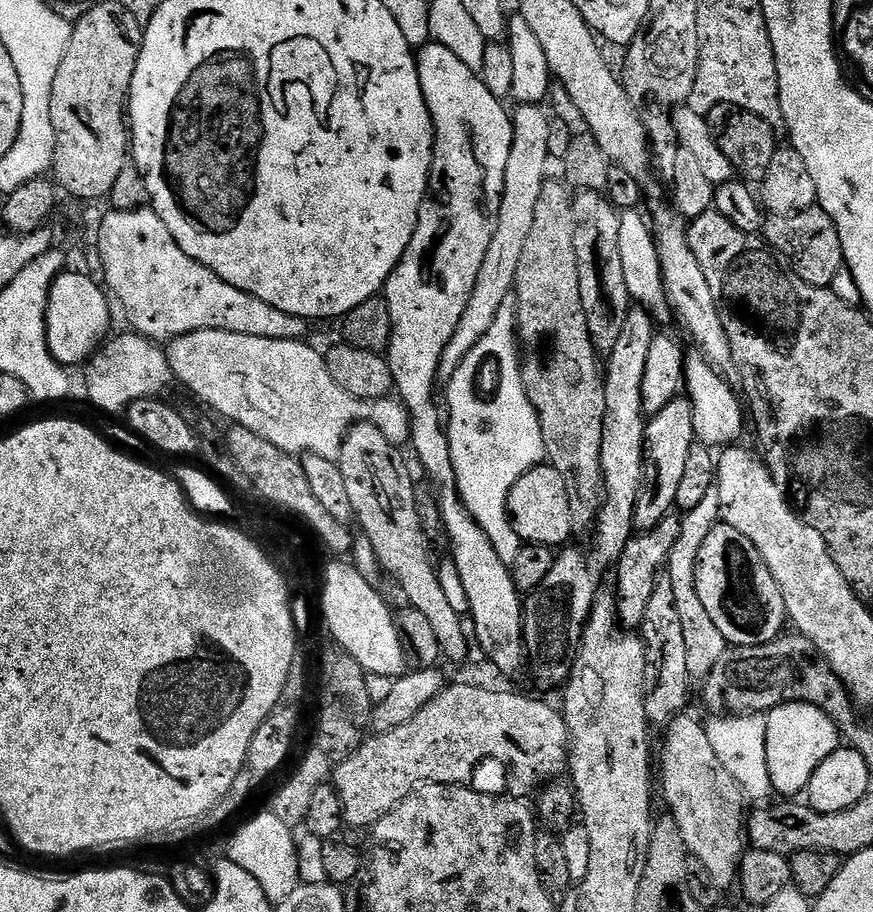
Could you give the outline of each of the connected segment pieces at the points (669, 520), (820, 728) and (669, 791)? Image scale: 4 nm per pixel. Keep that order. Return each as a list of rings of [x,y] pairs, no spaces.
[[[670,514],[662,518],[660,522],[648,532],[640,532],[633,535],[628,541],[626,550],[622,550],[619,560],[614,565],[616,572],[616,614],[625,629],[639,629],[642,618],[646,618],[646,606],[654,595],[654,586],[657,576],[661,575],[662,569],[667,565],[670,558],[670,550],[674,550],[674,542],[678,542],[680,533],[681,517]]]
[[[802,702],[779,704],[766,713],[766,766],[770,770],[773,793],[796,798],[805,791],[818,766],[841,747],[842,737],[836,721],[818,706]]]
[[[688,715],[675,716],[663,729],[664,745],[658,748],[658,788],[659,791],[660,788],[664,791],[664,800],[668,803],[667,811],[674,822],[678,822],[691,859],[704,869],[717,887],[727,890],[731,884],[733,887],[737,883],[740,860],[746,851],[746,797],[738,782],[730,778],[730,770],[726,770],[726,766],[722,766],[722,761],[718,759],[718,754],[714,754],[707,727]]]

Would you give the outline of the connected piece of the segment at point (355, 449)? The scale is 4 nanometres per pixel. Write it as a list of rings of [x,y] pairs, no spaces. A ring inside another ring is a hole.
[[[355,424],[342,442],[338,461],[342,479],[346,481],[350,506],[354,506],[355,523],[360,524],[359,531],[370,538],[381,569],[396,579],[401,594],[408,599],[405,600],[407,607],[418,610],[429,620],[439,655],[452,664],[460,664],[468,656],[470,636],[465,621],[464,624],[460,621],[462,614],[450,606],[442,591],[440,573],[428,550],[422,526],[418,526],[417,485],[412,484],[408,464],[400,452],[403,451],[391,444],[376,424]]]

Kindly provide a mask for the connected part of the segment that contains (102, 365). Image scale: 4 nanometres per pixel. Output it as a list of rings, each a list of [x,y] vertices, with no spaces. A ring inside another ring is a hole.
[[[135,330],[125,333],[125,336],[113,335],[83,369],[88,400],[104,412],[123,413],[139,400],[163,397],[163,392],[174,384],[167,351],[157,341],[148,340]]]

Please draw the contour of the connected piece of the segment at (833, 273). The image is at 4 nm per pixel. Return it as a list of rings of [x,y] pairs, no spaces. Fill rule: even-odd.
[[[818,206],[789,216],[769,215],[765,219],[762,236],[768,241],[768,245],[777,248],[791,262],[798,278],[802,278],[802,282],[810,282],[810,286],[832,288],[840,272],[842,276],[845,271],[842,238],[838,238],[838,226],[834,226],[830,214],[826,214],[826,210]]]

